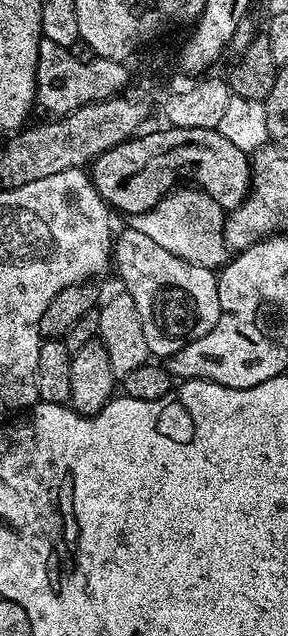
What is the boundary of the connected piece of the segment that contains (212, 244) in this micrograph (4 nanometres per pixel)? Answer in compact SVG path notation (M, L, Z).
M193 185L183 187L186 187L183 191L181 189L169 191L151 211L129 216L128 226L145 233L151 241L156 241L156 245L160 245L160 249L168 249L168 253L184 261L211 269L221 268L228 259L228 248L222 236L222 227L226 224L224 208L208 192Z

